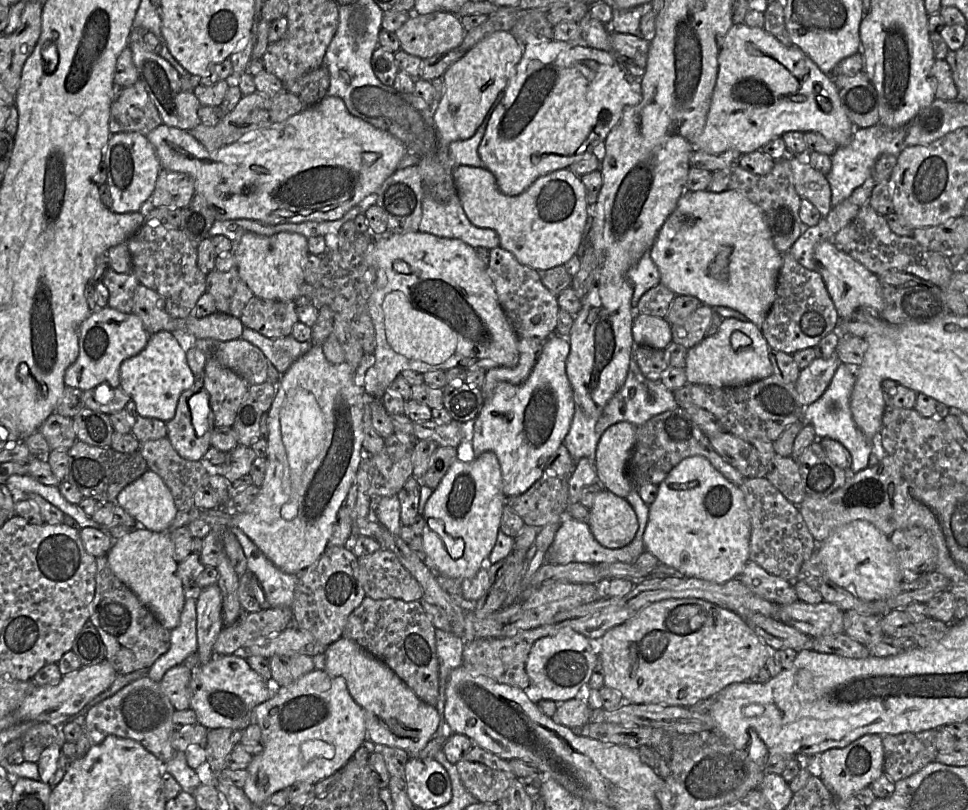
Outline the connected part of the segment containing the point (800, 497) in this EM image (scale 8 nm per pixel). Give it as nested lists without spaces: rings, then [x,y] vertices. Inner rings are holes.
[[[775,454],[768,464],[765,478],[796,506],[799,506],[806,497],[799,465],[792,457]]]

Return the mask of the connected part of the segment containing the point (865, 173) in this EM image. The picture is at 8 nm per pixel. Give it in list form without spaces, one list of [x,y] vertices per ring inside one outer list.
[[[881,124],[868,128],[856,128],[850,142],[839,147],[831,155],[832,167],[826,175],[831,187],[831,205],[835,207],[848,199],[855,189],[862,186],[870,178],[873,166],[877,158],[883,154],[896,156],[905,148],[905,128],[889,129]]]

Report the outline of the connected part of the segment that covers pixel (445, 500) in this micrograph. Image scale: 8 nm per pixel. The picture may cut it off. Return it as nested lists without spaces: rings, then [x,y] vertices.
[[[484,452],[470,462],[456,460],[426,502],[422,539],[430,567],[440,576],[460,581],[474,577],[493,550],[506,497],[502,472],[493,452]]]

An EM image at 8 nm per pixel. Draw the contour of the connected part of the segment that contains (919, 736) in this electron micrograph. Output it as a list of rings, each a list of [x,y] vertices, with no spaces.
[[[936,730],[882,736],[883,774],[894,783],[935,762]]]

